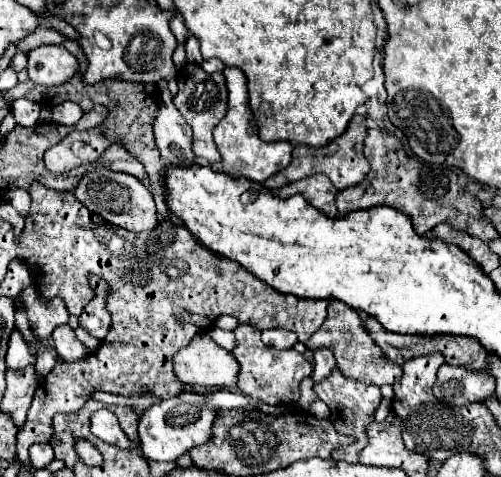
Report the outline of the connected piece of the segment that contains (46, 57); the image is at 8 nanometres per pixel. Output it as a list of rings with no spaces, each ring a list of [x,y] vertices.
[[[42,45],[28,53],[28,75],[38,85],[62,85],[76,71],[78,61],[64,45]]]

